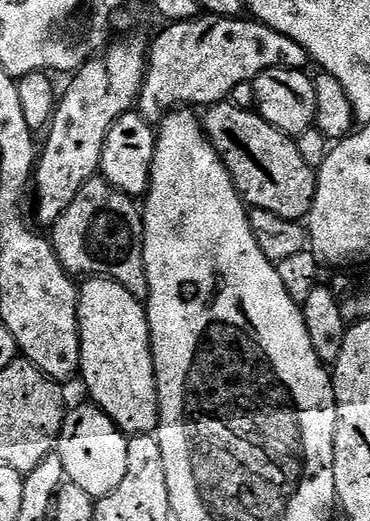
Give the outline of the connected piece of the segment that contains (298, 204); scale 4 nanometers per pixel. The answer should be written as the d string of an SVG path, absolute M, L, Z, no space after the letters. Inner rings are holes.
M231 102L207 105L202 112L202 123L204 133L207 134L216 153L219 154L238 194L244 199L245 205L249 209L270 210L270 214L278 214L280 218L287 220L303 221L307 217L316 197L318 172L302 159L302 150L298 150L293 137L289 136L287 132L270 126L270 122L266 122L266 118L262 118L260 113L252 108L240 108Z

